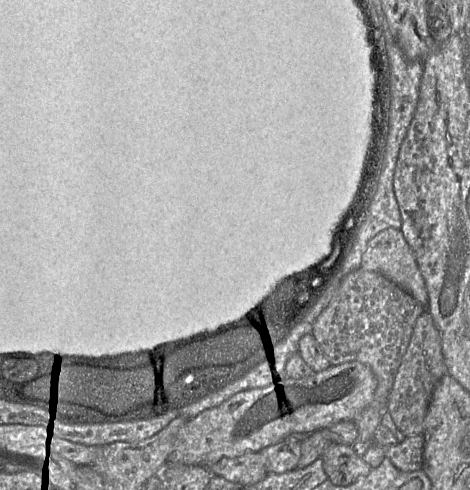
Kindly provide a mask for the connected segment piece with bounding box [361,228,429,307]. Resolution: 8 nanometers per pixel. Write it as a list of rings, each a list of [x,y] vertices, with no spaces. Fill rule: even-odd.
[[[388,228],[375,236],[368,244],[362,257],[361,269],[376,272],[408,292],[423,307],[429,304],[425,281],[418,267],[415,255],[401,230]]]

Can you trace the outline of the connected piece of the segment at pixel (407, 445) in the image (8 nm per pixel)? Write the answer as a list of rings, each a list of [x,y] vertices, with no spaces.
[[[407,437],[396,445],[383,448],[385,457],[402,472],[416,472],[423,469],[423,437]]]

